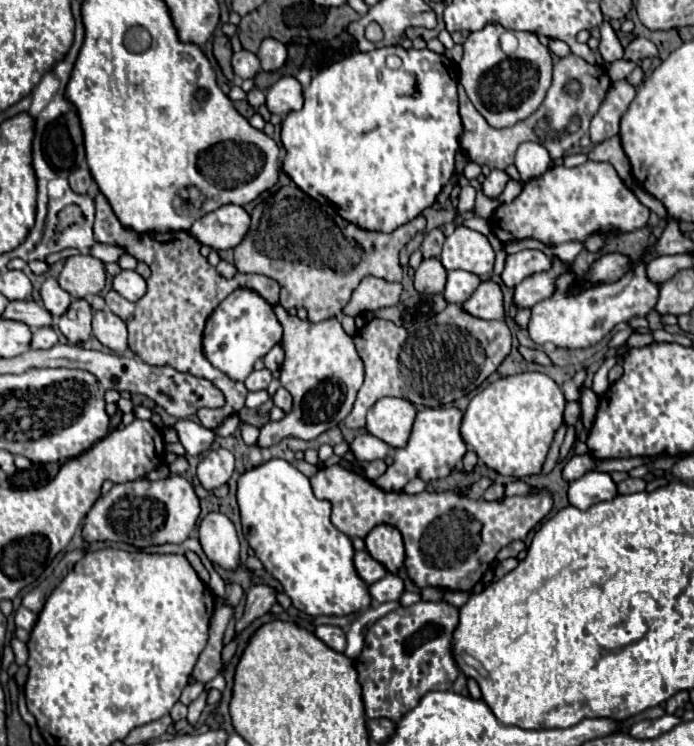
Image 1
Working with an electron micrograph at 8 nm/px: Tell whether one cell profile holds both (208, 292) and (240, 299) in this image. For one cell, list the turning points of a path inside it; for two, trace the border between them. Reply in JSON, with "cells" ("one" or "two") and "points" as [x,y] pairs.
{"cells":"two","points":[[203,334],[207,318],[237,288],[253,290],[254,293],[259,294],[261,298],[264,298],[273,307]]}

